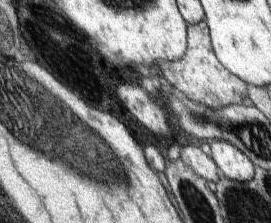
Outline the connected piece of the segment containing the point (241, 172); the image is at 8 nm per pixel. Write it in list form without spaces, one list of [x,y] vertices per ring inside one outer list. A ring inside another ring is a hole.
[[[213,140],[209,145],[212,149],[211,159],[227,179],[246,183],[254,177],[255,166],[240,149],[224,140]]]

